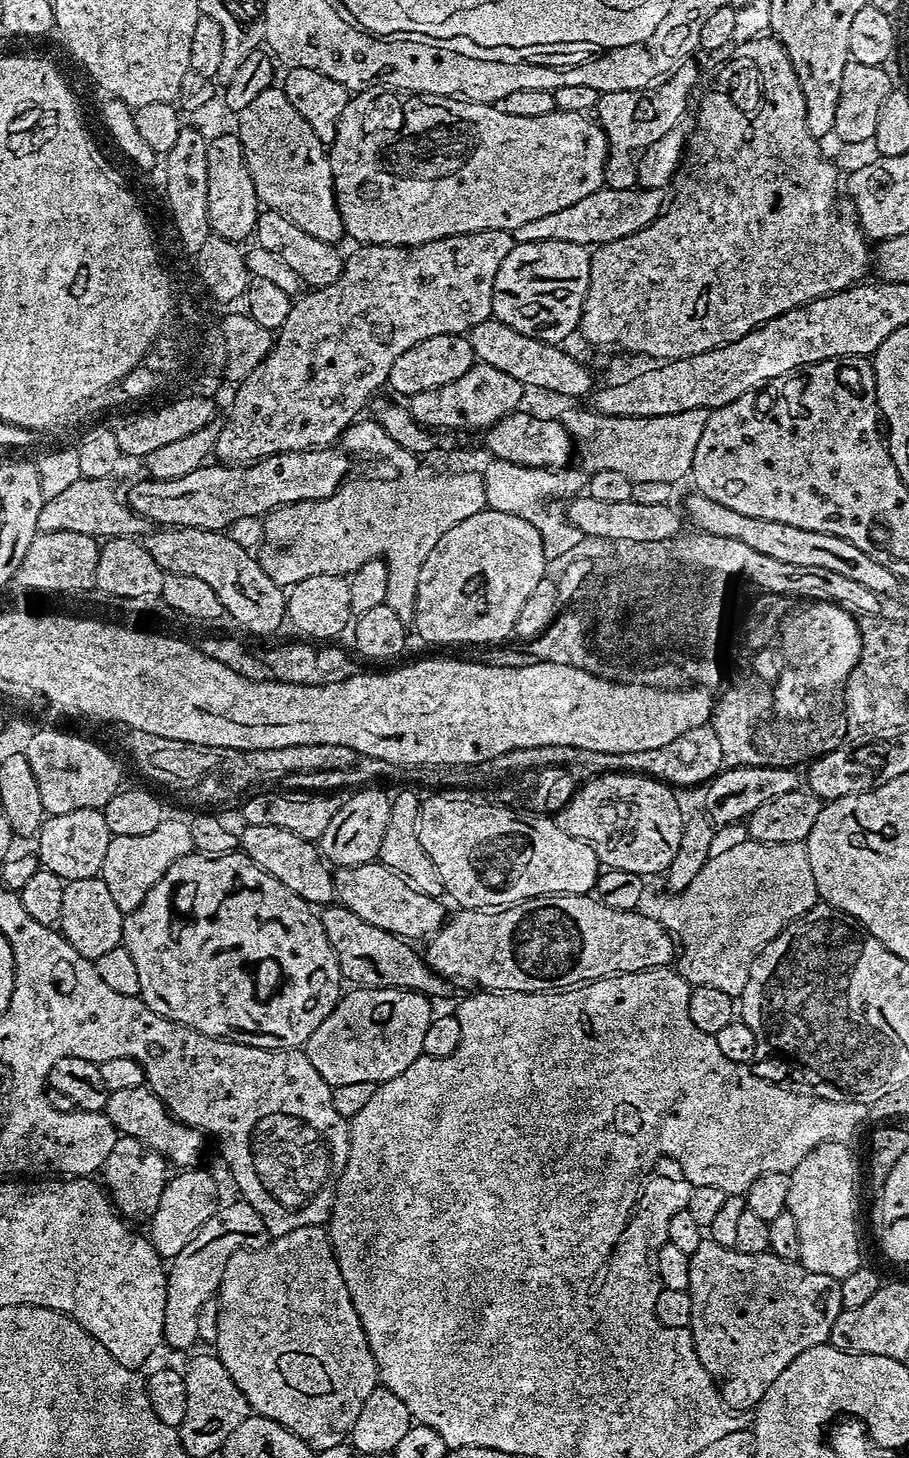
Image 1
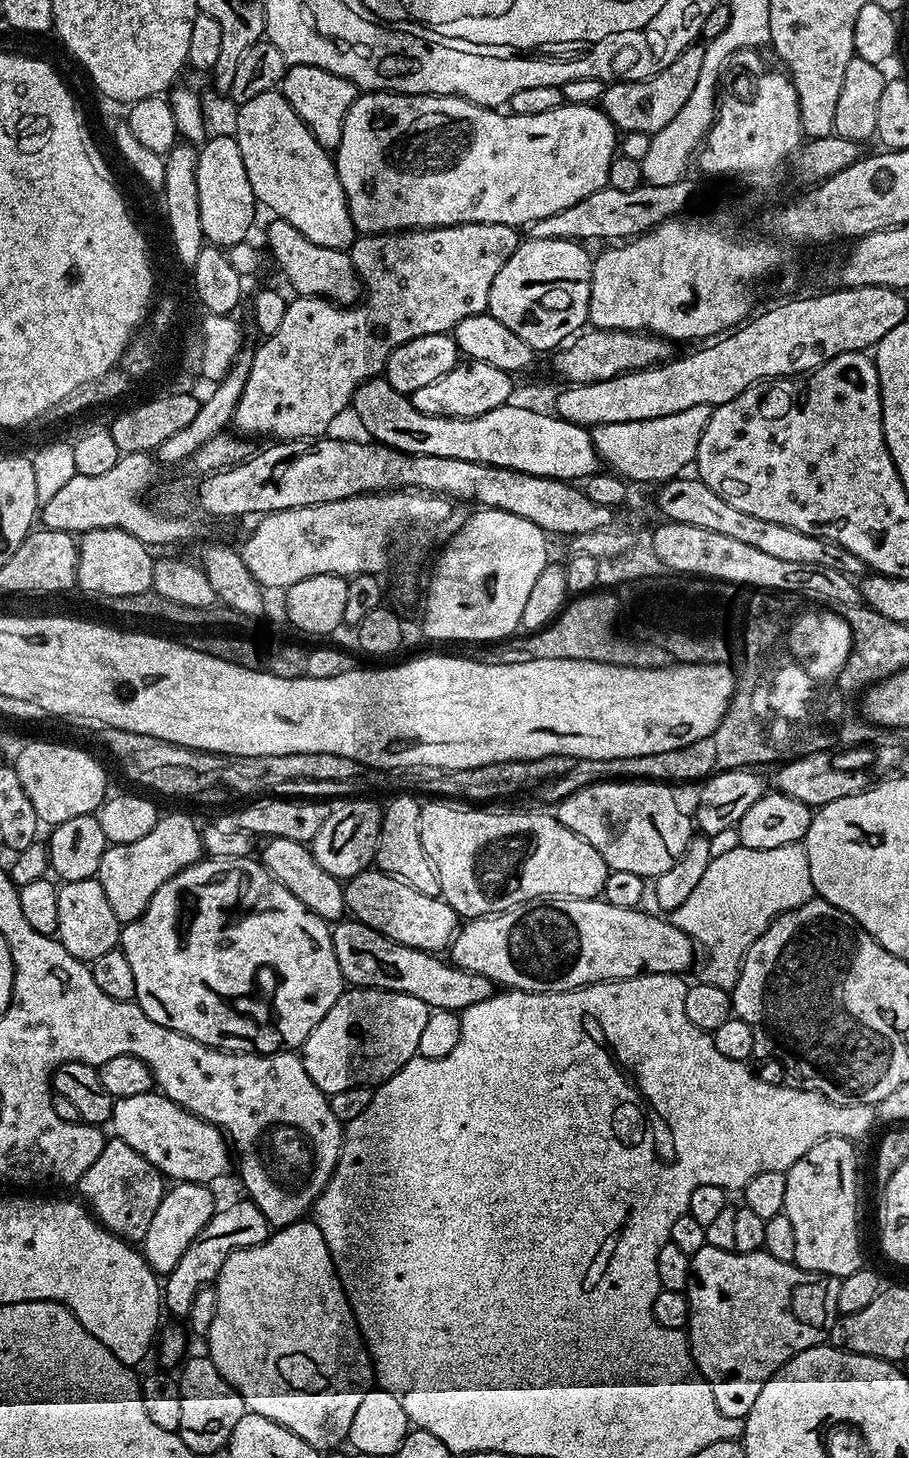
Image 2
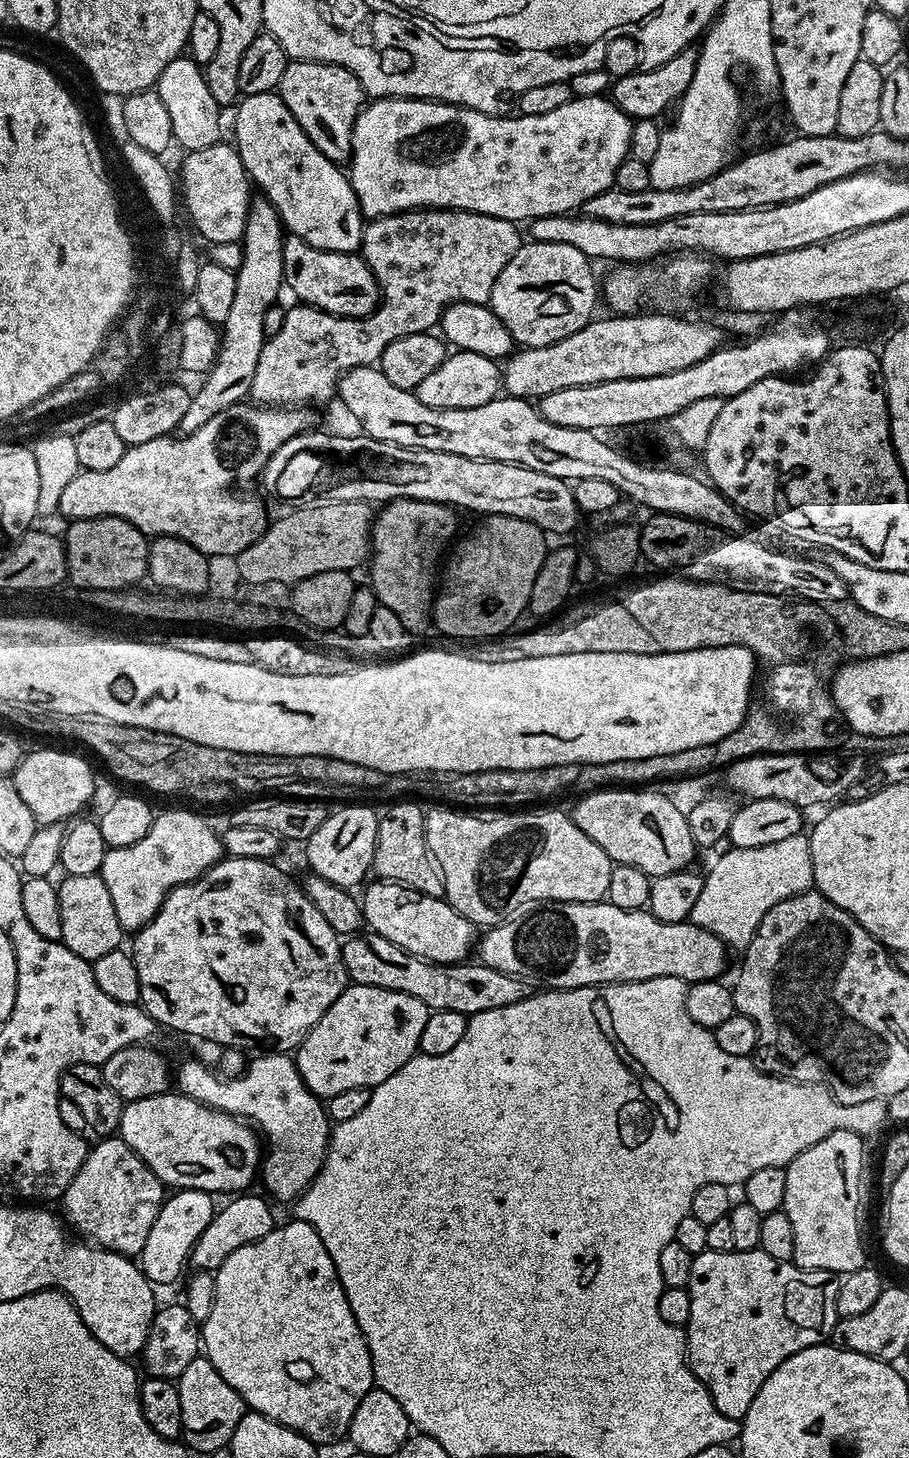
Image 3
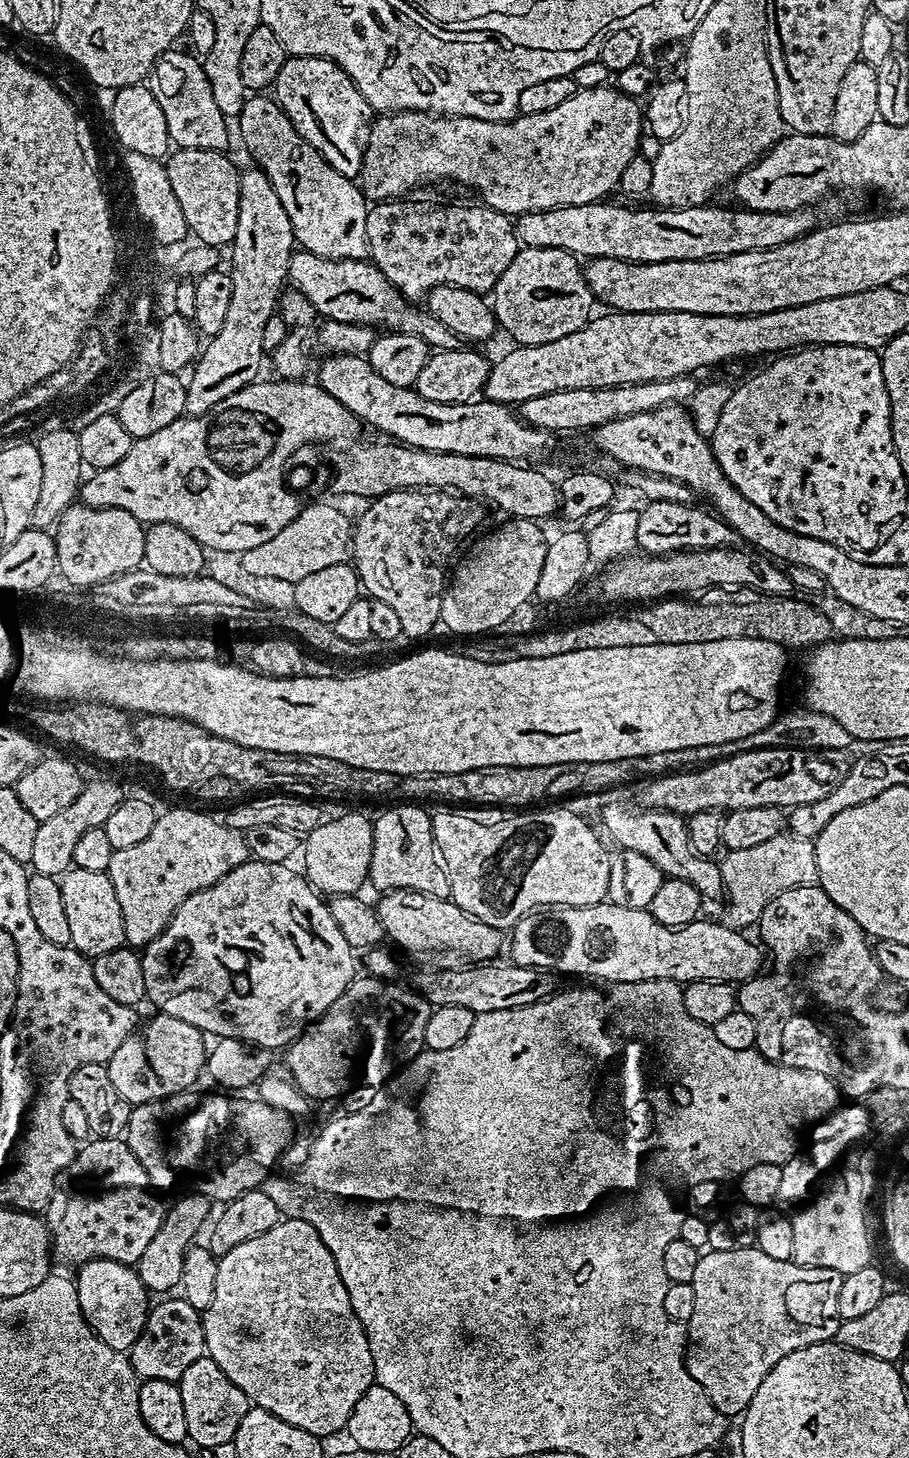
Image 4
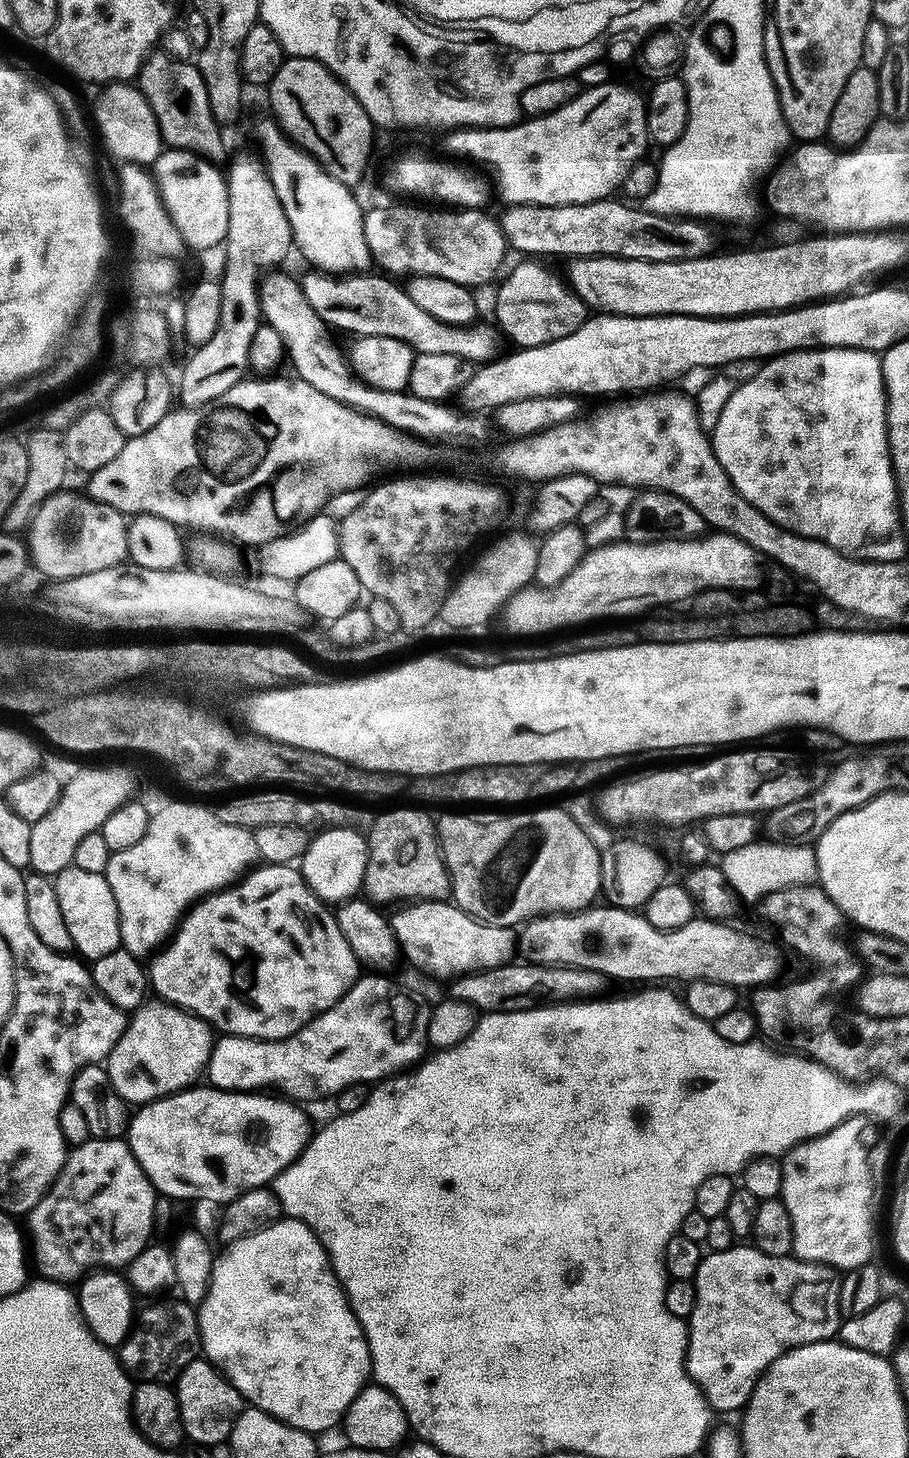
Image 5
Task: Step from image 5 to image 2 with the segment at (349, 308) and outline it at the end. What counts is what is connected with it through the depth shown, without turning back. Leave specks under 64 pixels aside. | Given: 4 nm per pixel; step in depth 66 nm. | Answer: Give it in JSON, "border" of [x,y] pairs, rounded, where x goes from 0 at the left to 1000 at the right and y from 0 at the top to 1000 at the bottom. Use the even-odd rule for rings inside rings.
{"border":[[[307,150],[296,150],[295,173],[301,180],[308,183],[310,189],[317,191],[326,203],[353,203],[366,209],[386,210],[397,205],[398,195],[387,182],[386,175],[377,170],[350,169],[350,166],[341,166],[319,152]]]}

